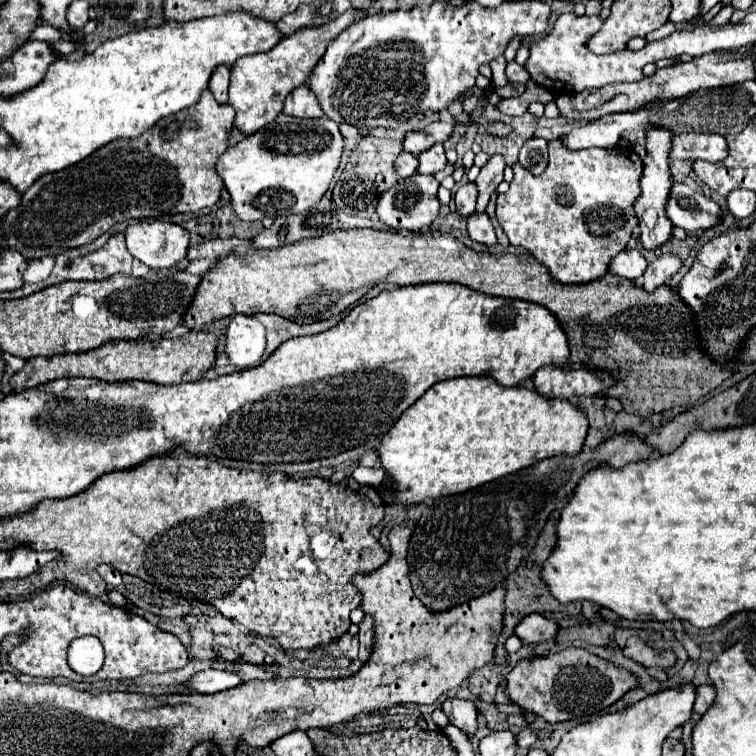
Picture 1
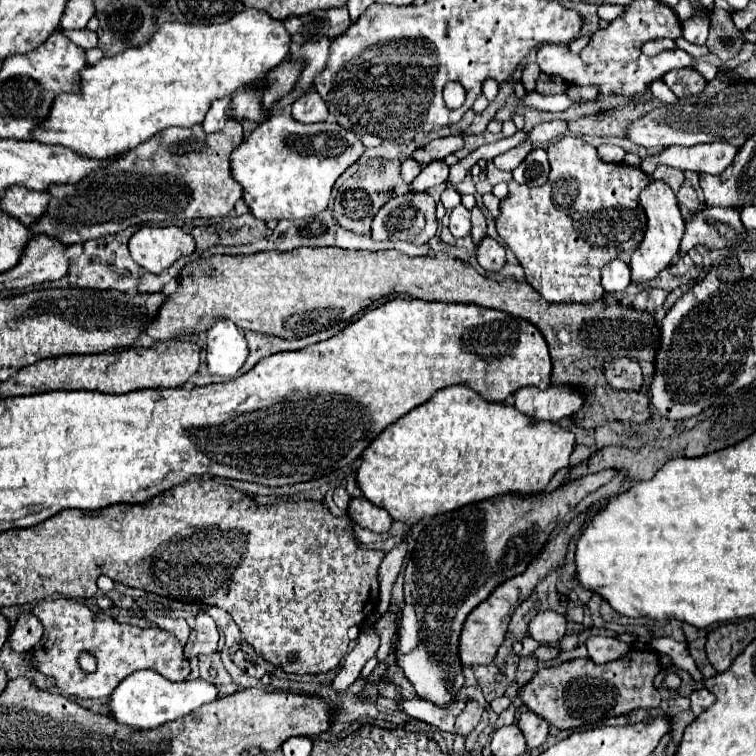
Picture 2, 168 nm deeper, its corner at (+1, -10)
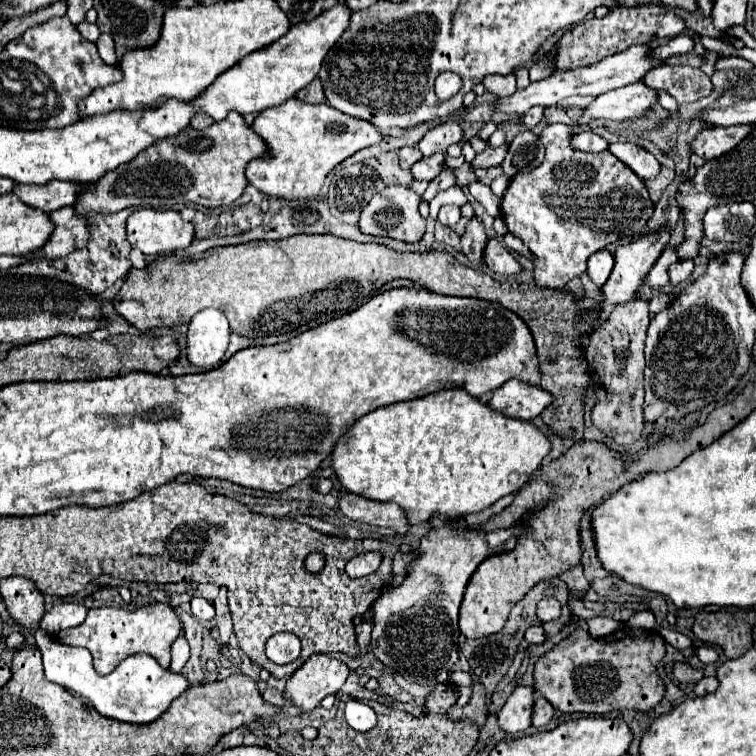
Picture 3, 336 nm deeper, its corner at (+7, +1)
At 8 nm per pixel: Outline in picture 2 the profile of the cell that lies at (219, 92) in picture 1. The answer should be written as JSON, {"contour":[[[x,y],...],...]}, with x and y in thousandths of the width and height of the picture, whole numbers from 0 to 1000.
{"contour":[[[304,128],[302,131],[286,131],[280,136],[280,142],[275,144],[272,149],[272,157],[270,157],[270,171],[272,176],[280,176],[280,173],[291,173],[296,168],[296,163],[304,157],[302,152],[302,142],[304,142]]]}

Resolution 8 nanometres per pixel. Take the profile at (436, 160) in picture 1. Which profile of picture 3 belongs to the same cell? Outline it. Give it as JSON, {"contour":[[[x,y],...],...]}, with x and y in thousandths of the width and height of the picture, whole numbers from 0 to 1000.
{"contour":[[[579,201],[579,204],[569,206],[569,209],[558,209],[556,214],[550,214],[545,220],[545,230],[548,230],[550,238],[569,241],[585,228],[585,222],[587,222],[587,204]]]}

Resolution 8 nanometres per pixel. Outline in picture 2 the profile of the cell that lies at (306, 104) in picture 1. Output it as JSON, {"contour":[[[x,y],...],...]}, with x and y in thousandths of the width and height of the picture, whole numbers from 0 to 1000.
{"contour":[[[413,118],[386,136],[386,155],[397,163],[423,163],[434,157],[434,142],[429,131]]]}

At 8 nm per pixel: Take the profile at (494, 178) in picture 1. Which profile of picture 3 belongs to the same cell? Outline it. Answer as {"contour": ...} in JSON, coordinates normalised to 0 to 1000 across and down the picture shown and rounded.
{"contour":[[[630,286],[622,288],[622,294],[616,299],[616,307],[611,312],[611,333],[614,333],[614,339],[627,349],[638,349],[643,320],[646,320],[646,315],[640,310],[638,294]]]}

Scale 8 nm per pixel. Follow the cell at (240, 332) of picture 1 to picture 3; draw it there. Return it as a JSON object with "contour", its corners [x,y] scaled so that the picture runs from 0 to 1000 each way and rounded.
{"contour":[[[272,407],[254,418],[246,439],[246,468],[251,481],[280,489],[294,481],[294,471],[302,460],[304,431],[294,413]]]}

